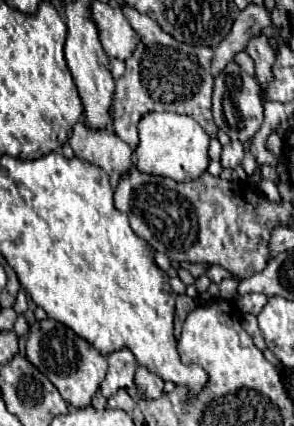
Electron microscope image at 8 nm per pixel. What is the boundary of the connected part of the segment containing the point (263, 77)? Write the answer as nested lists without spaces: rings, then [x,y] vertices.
[[[255,35],[247,45],[247,53],[255,61],[259,85],[267,91],[273,81],[273,63],[275,63],[275,53],[269,45],[269,39],[265,35]]]

